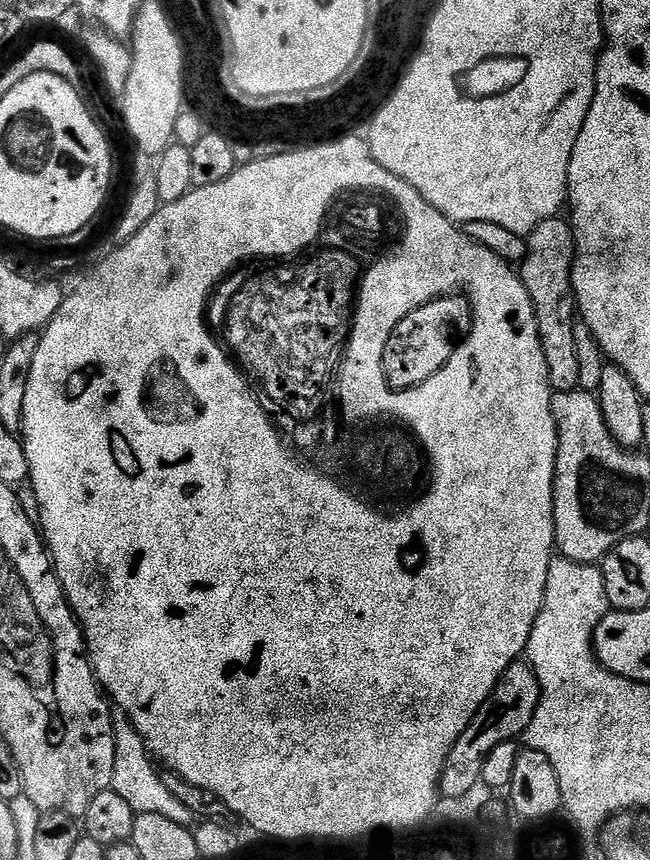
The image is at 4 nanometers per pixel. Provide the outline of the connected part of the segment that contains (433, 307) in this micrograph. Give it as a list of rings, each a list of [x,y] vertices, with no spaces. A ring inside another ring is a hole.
[[[462,296],[432,300],[408,314],[391,332],[383,355],[383,372],[389,388],[393,391],[416,388],[444,368],[461,334],[471,331],[472,315],[470,303]]]

